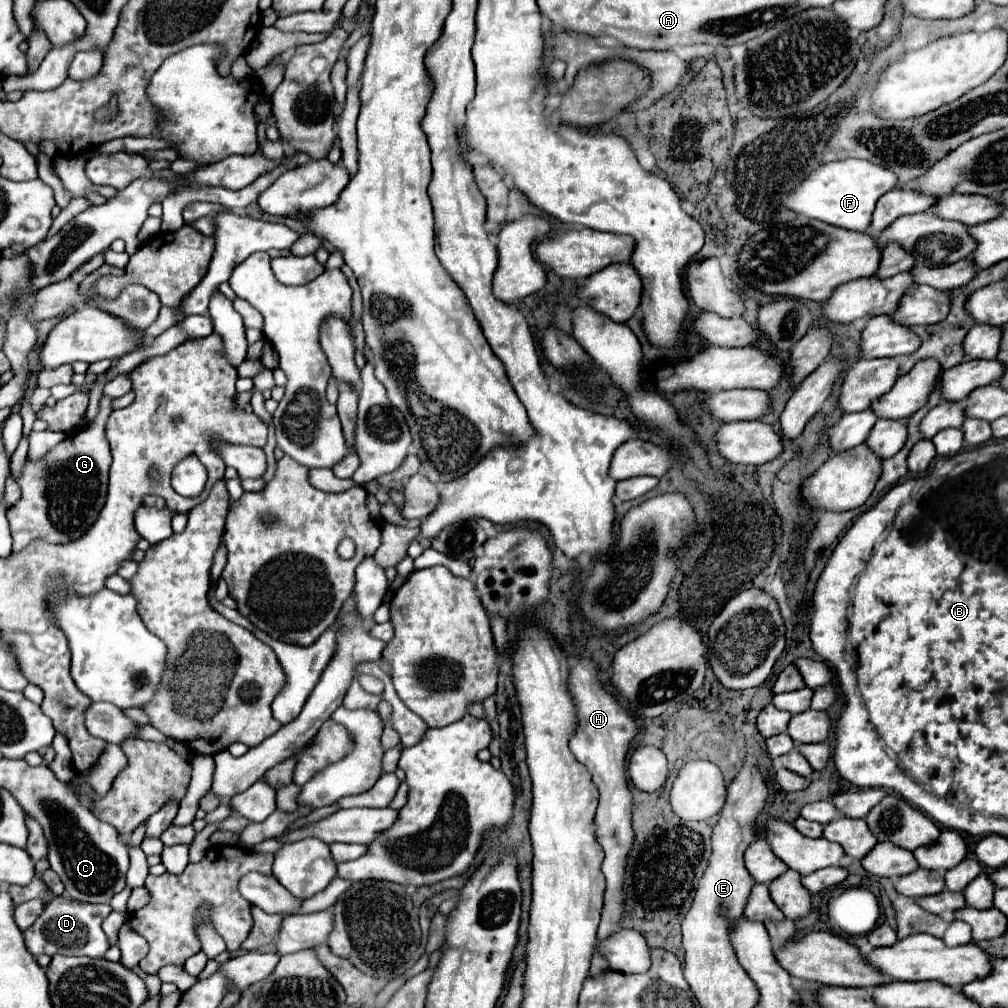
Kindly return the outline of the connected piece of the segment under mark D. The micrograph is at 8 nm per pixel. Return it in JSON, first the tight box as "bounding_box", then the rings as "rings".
{"bounding_box":[26,896,112,958],"rings":[[[56,896],[48,908],[38,916],[38,920],[26,930],[26,948],[38,954],[66,954],[66,956],[88,956],[88,958],[102,958],[104,952],[110,948],[108,938],[102,930],[102,920],[112,912],[110,904],[84,904],[64,896]]]}

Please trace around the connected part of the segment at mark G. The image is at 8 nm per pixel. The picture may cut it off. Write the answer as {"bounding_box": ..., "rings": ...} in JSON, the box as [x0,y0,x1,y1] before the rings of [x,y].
{"bounding_box":[8,396,112,552],"rings":[[[102,396],[100,412],[86,430],[68,436],[40,462],[26,462],[18,480],[22,498],[8,510],[8,522],[12,532],[12,552],[24,550],[32,540],[46,540],[52,544],[66,544],[74,538],[82,538],[96,522],[96,514],[106,504],[108,468],[112,462],[110,446],[104,434],[106,420],[112,412],[112,398]]]}

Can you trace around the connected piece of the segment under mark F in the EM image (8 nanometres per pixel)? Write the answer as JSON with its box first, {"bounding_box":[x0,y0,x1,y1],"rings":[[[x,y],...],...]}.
{"bounding_box":[782,158,897,232],"rings":[[[846,158],[840,162],[822,164],[812,176],[808,176],[802,184],[798,184],[782,202],[786,208],[798,212],[800,216],[816,218],[832,226],[866,232],[872,220],[874,204],[878,198],[896,188],[897,177],[892,170],[872,164],[868,160]]]}

